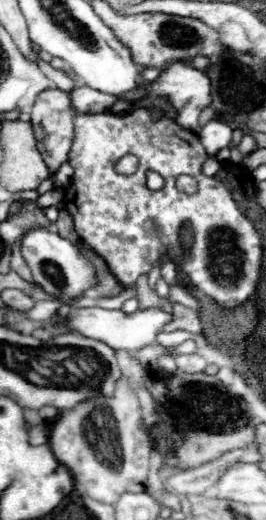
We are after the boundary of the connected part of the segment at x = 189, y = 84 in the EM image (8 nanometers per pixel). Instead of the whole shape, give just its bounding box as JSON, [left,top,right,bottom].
[124,63,212,133]

